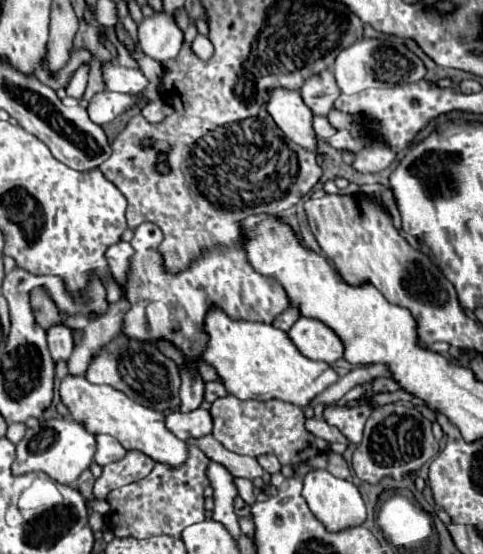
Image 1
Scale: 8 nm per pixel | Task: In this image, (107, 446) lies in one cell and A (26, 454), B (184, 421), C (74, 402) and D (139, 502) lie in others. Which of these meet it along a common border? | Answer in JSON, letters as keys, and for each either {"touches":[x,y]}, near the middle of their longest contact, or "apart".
{"A":{"touches":[95,448]},"B":"apart","C":{"touches":[115,438]},"D":"apart"}

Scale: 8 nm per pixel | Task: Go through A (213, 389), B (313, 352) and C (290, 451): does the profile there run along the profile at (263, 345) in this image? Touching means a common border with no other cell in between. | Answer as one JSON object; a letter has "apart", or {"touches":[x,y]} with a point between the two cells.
{"A":{"touches":[223,386]},"B":{"touches":[302,353]},"C":{"touches":[266,399]}}

